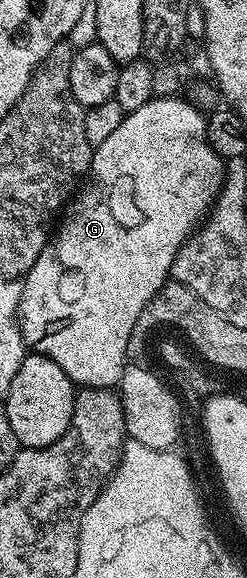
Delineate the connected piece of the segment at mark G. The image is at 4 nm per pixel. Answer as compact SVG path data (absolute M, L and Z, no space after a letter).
M180 98L149 99L147 103L140 105L140 109L129 112L120 121L119 127L109 135L104 145L93 148L88 178L84 186L65 208L64 218L57 224L56 234L47 242L40 257L36 257L36 265L32 265L32 269L24 276L22 296L18 306L18 328L22 339L33 354L43 355L56 361L56 365L60 365L60 369L64 369L67 377L79 388L117 388L118 382L122 380L122 371L128 365L126 353L128 337L132 337L132 329L140 313L156 298L162 286L171 278L176 253L182 248L187 238L194 234L199 224L209 216L214 204L218 201L218 196L222 194L222 182L226 179L226 164L214 152L212 145L206 139L207 116L189 98L186 98L187 100Z

